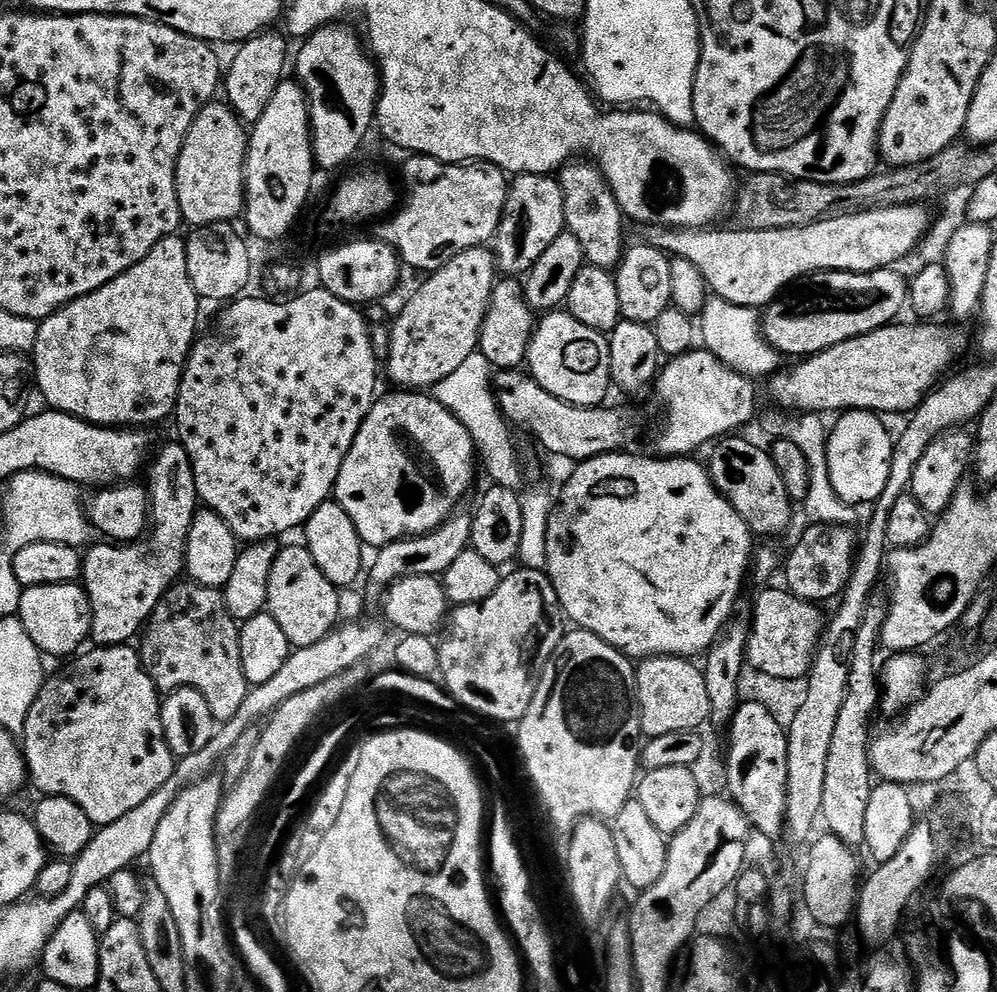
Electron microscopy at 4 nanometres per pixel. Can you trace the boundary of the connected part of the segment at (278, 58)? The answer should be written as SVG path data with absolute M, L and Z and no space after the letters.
M265 30L259 32L256 36L243 41L235 49L236 57L232 60L232 65L227 65L226 75L222 80L222 92L225 92L226 103L229 108L234 110L234 114L245 125L251 126L258 122L258 118L262 118L270 98L274 98L274 90L278 90L278 86L286 79L284 67L289 67L290 52L288 56L288 44L283 31Z

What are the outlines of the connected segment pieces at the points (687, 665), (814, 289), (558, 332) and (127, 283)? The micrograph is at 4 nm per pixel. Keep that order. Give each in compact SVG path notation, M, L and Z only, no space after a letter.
M649 656L639 661L636 690L640 701L640 730L645 737L671 734L673 730L700 730L710 720L710 698L706 694L706 678L701 665L682 656Z
M895 267L879 268L873 272L817 272L813 276L803 276L800 281L791 285L786 294L781 294L767 305L762 312L764 339L774 346L781 357L807 358L819 352L830 350L830 346L838 346L842 342L850 342L850 338L858 338L862 334L870 334L879 328L893 323L896 316L908 304L909 281Z
M553 310L539 317L528 347L526 368L542 390L579 408L603 405L607 401L604 399L608 396L608 388L613 387L608 336L590 330L590 326L582 326L582 322L567 310Z
M173 234L168 236L162 242L158 242L154 246L154 250L150 250L150 254L146 254L146 258L142 258L142 262L138 262L134 266L130 266L124 271L121 276L114 278L110 282L106 282L106 286L102 286L98 290L94 290L89 296L83 296L78 298L74 302L70 302L65 308L59 308L52 316L47 316L45 320L39 321L40 329L38 330L38 342L36 343L36 350L34 353L34 384L40 392L44 395L44 400L49 409L57 412L65 412L71 416L77 416L79 420L85 420L87 424L99 424L101 426L148 426L144 424L156 424L159 420L164 420L173 415L176 411L176 399L180 393L180 383L184 380L184 366L188 362L188 353L192 350L192 345L197 339L198 331L196 332L196 319L200 316L200 306L202 306L202 300L196 295L196 290L191 284L190 274L187 273L187 246L183 239L179 240L179 235Z

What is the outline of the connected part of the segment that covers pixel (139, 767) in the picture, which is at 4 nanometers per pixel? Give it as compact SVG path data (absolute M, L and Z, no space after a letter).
M128 644L93 649L93 652L77 655L68 662L73 664L66 665L57 676L49 675L45 679L34 706L30 706L22 747L31 787L36 787L41 797L70 798L86 810L86 818L90 818L93 826L103 826L118 822L122 814L130 814L134 806L142 806L150 794L166 786L176 769L176 760L162 730L161 693L146 674L139 651Z

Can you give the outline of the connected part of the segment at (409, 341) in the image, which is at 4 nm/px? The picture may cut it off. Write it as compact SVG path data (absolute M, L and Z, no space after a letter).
M488 246L471 248L446 262L437 272L431 273L428 280L408 301L404 309L396 316L396 321L390 324L392 337L386 363L388 376L393 380L395 387L400 390L432 390L442 378L454 374L470 354L478 351L480 346L480 331L482 322L486 318L486 310L490 306L492 291L498 279L496 257L493 249Z

